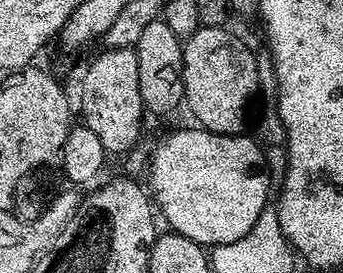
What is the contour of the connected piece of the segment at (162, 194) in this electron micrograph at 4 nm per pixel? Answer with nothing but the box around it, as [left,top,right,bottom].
[151,126,271,246]

